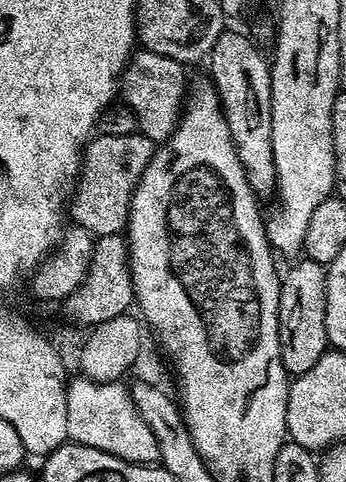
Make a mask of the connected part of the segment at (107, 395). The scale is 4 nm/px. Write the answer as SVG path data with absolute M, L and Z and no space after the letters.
M77 374L68 381L65 393L67 394L67 434L74 444L91 446L95 450L103 450L107 454L115 454L115 458L123 458L132 464L156 465L161 459L159 442L155 442L155 434L151 434L151 426L143 422L139 410L133 401L132 391L124 388L124 383L97 384L88 380L86 376Z

